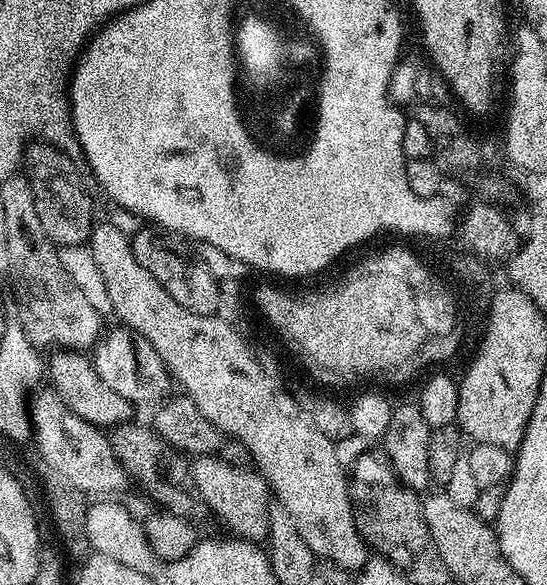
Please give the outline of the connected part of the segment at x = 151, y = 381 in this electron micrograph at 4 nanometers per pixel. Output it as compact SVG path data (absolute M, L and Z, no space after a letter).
M120 329L107 338L105 336L94 349L93 359L98 374L117 394L132 404L164 401L172 393L173 385L173 376L164 360L143 335L137 335L132 329Z

